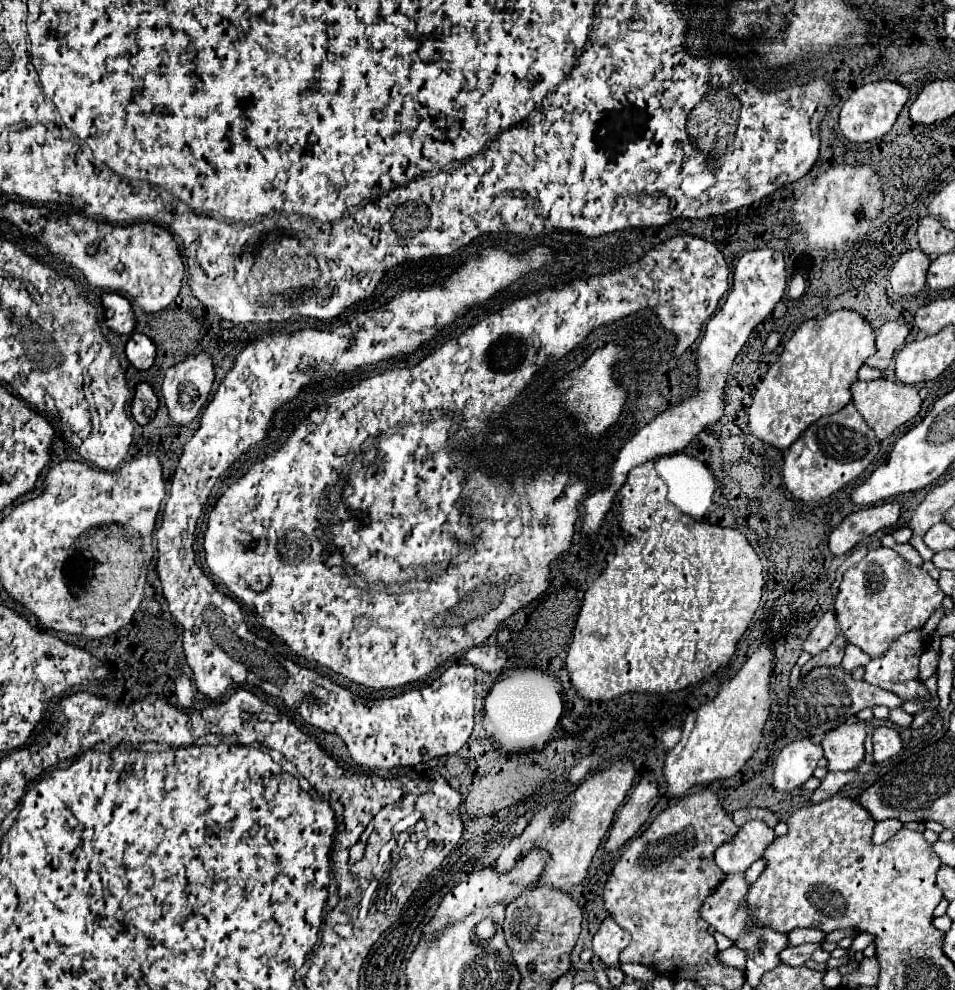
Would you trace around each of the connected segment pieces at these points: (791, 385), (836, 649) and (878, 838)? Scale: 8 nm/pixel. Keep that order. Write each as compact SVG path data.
M835 311L825 319L805 321L785 345L781 359L757 385L749 409L751 433L777 449L789 449L801 433L823 415L837 413L851 401L851 383L857 371L875 351L873 329L855 311Z
M837 635L835 641L827 647L827 651L823 651L821 655L811 657L809 663L805 663L805 667L801 667L801 675L807 675L815 667L835 667L835 665L841 665L845 645L847 645L847 639L843 635Z
M887 819L881 821L881 823L877 823L877 825L875 825L875 833L873 833L873 843L879 845L879 843L887 841L887 839L893 837L901 827L903 827L903 823L897 819Z

